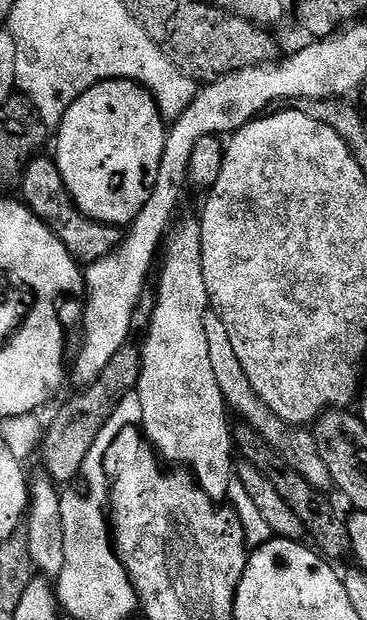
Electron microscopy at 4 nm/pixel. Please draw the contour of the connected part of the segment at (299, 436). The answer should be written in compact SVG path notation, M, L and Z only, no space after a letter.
M210 310L205 314L203 327L206 329L206 342L209 345L210 364L213 365L214 376L217 377L218 388L222 389L222 396L229 411L241 414L243 421L252 426L260 435L270 443L276 451L282 455L302 477L313 486L314 489L324 492L332 486L332 473L322 460L320 449L316 443L315 433L309 432L304 428L297 428L288 425L277 414L270 412L266 404L254 392L253 385L246 377L246 372L242 369L242 364L235 355L234 348L231 347L230 336L227 335L226 324L222 318L218 317L216 312Z

